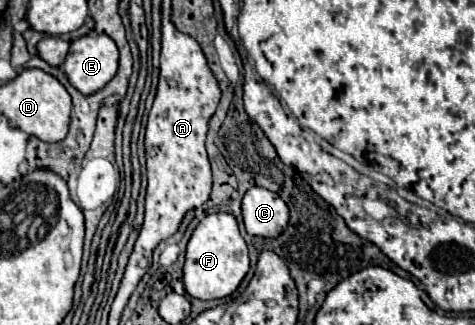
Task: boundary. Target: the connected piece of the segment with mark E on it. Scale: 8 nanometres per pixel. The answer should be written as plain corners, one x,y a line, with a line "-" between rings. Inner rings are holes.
88,33
72,41
62,69
80,93
92,95
116,75
118,47
108,35

